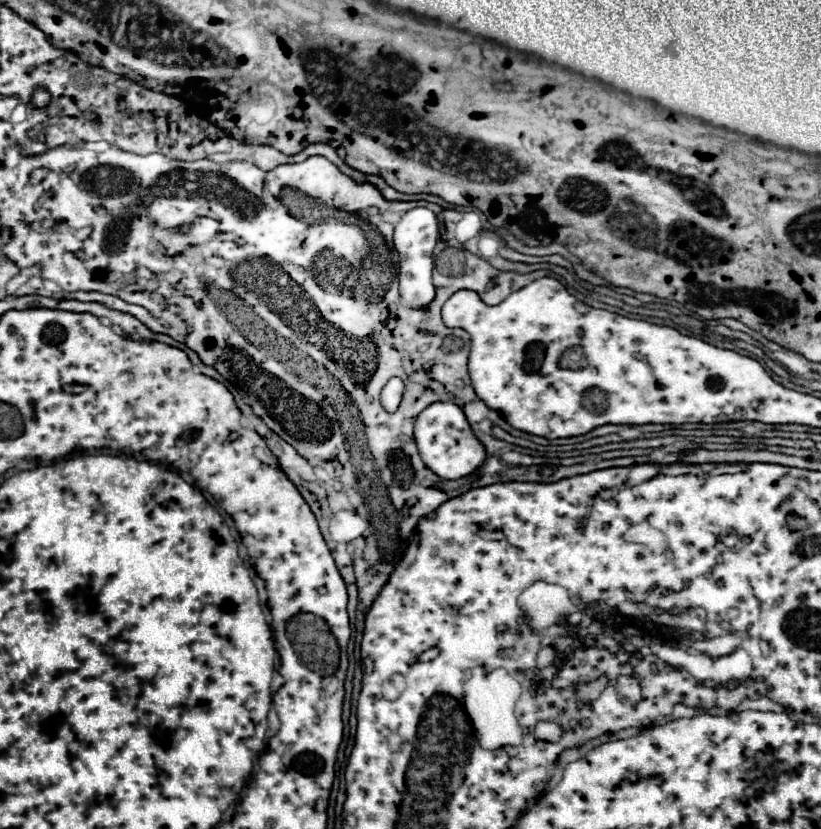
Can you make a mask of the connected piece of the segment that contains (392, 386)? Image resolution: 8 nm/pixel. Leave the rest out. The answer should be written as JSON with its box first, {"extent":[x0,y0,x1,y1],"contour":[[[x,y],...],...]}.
{"extent":[380,377,404,413],"contour":[[[392,377],[392,379],[384,385],[384,389],[382,389],[382,399],[380,399],[382,407],[384,407],[388,413],[394,413],[394,411],[398,409],[398,405],[400,405],[402,393],[404,393],[404,383],[402,383],[402,379]]]}

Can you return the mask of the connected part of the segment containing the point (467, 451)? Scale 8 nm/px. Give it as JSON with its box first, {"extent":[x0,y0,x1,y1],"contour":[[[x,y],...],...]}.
{"extent":[414,401,486,479],"contour":[[[438,401],[428,405],[416,419],[414,439],[426,467],[430,467],[436,475],[442,475],[442,479],[462,479],[472,475],[486,461],[484,445],[476,439],[464,411],[454,403]]]}

